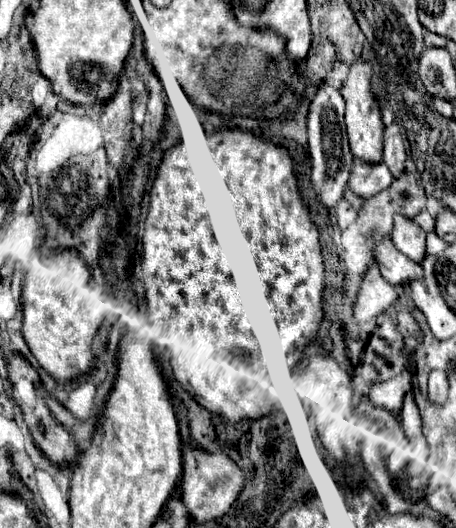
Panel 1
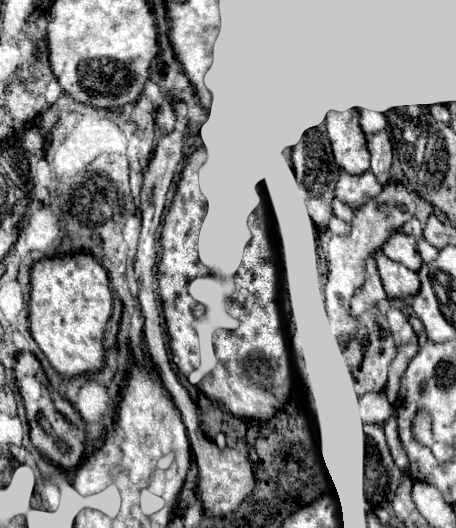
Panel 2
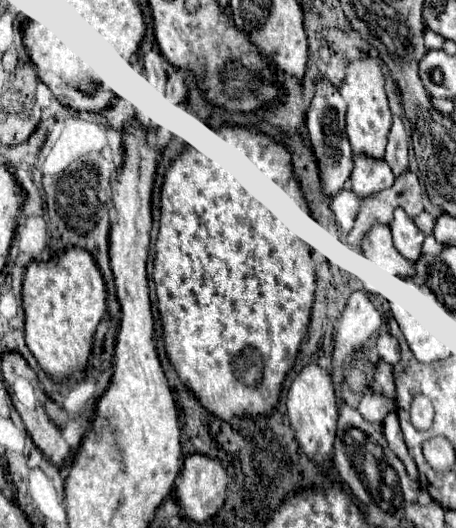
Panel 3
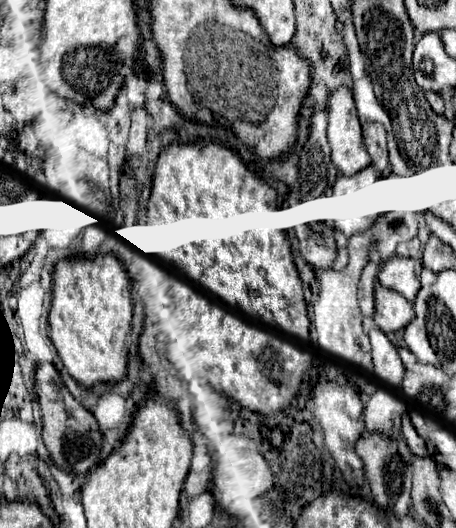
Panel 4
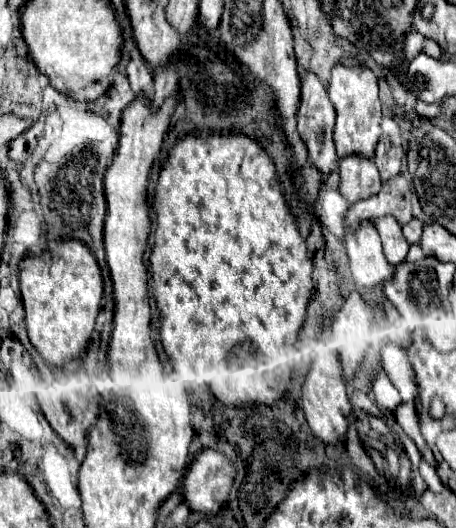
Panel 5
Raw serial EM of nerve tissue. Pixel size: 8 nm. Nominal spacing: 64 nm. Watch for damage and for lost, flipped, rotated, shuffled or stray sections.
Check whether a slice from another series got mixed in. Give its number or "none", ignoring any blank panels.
none

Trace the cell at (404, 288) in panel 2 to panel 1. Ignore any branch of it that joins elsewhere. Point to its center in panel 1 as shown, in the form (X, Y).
(399, 269)

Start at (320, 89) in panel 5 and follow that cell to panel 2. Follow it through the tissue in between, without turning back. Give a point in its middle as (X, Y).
(315, 172)

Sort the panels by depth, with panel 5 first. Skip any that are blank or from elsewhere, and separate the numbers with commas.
5, 3, 1, 2, 4

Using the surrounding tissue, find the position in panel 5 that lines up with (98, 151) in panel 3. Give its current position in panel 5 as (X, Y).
(97, 144)

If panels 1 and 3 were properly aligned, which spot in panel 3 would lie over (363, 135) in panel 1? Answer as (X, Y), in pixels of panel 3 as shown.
(365, 136)

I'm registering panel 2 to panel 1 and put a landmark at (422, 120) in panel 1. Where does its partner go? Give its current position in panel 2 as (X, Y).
(415, 125)

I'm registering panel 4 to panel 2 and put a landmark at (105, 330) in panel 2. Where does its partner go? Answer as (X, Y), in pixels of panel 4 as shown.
(122, 337)

